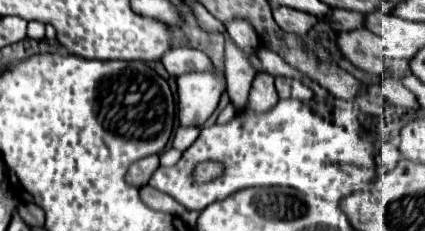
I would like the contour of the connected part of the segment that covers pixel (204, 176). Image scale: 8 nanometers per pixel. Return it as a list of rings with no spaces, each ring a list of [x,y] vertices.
[[[204,162],[195,168],[192,178],[196,182],[206,184],[206,182],[212,182],[212,180],[220,178],[222,174],[224,174],[224,166],[220,162]]]

